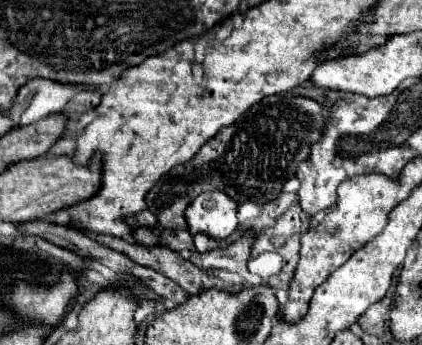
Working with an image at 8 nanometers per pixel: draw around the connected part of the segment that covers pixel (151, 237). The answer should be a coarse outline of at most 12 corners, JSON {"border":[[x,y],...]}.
{"border":[[142,227],[134,233],[138,245],[156,245],[158,231]]}

